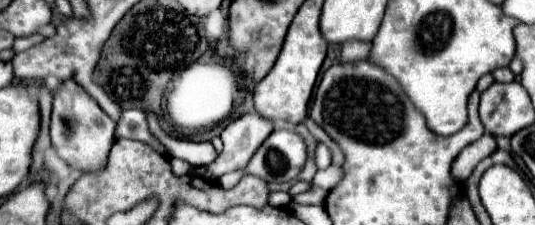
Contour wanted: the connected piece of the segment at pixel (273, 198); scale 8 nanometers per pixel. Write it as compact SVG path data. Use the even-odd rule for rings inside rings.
M274 191L268 193L268 203L273 207L286 207L291 201L291 197L287 192Z

